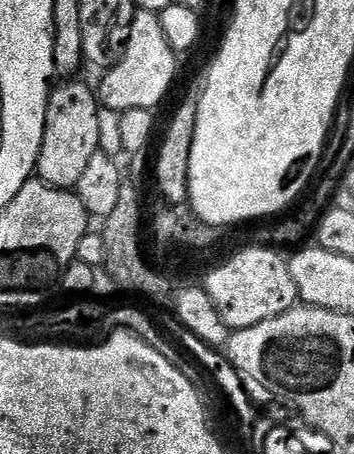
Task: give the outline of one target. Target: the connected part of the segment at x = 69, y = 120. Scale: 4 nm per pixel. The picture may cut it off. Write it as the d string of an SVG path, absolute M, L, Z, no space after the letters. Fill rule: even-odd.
M69 80L66 86L52 91L49 96L49 107L45 117L45 131L43 144L39 152L39 160L35 171L40 181L48 186L58 188L73 188L80 183L94 165L93 157L98 157L99 144L99 116L102 107L99 105L98 95L89 86L81 82Z

